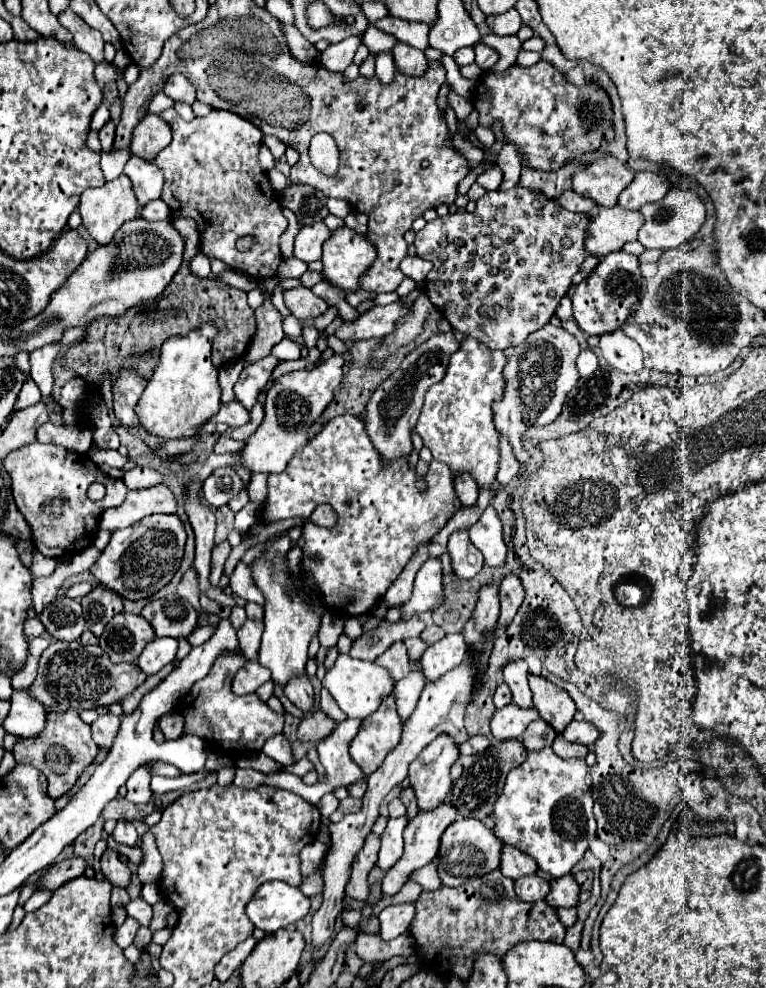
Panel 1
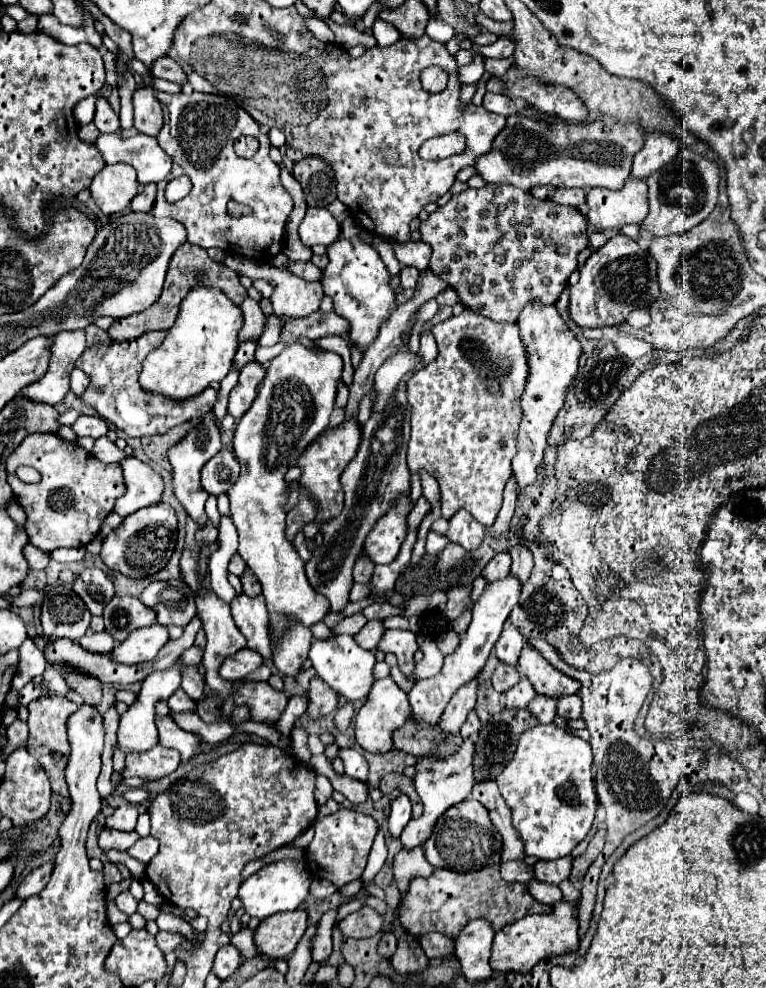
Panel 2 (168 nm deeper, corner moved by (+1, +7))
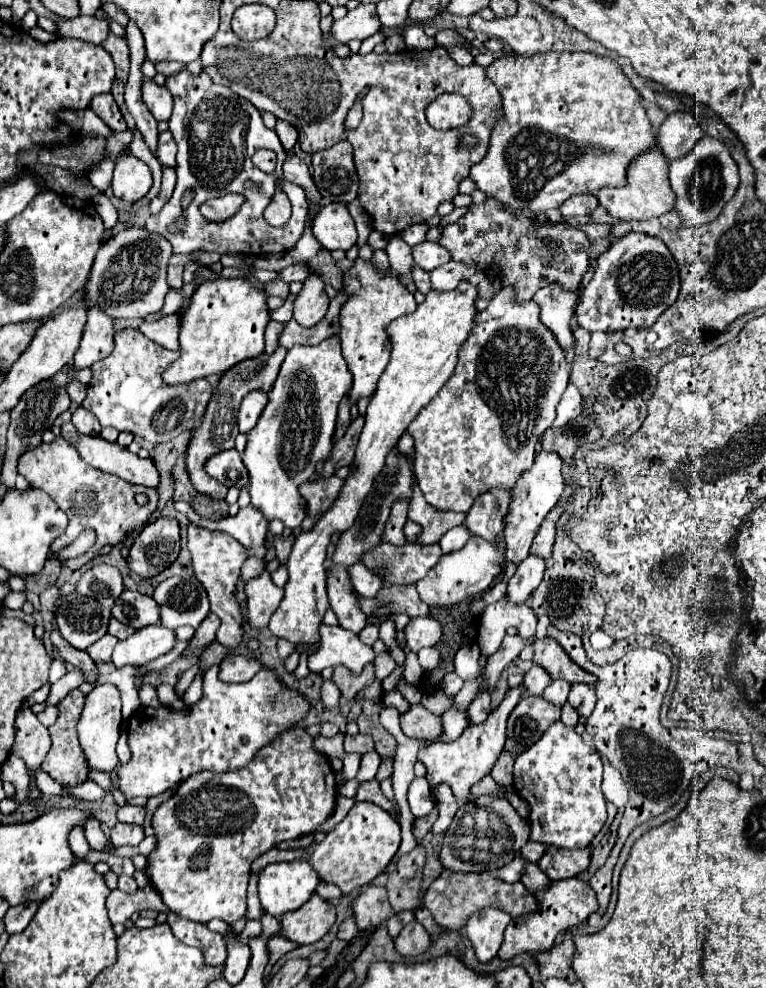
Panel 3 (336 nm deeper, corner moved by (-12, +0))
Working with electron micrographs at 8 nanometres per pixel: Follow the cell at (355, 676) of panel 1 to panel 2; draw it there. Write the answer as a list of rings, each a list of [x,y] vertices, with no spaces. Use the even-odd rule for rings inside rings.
[[[334,636],[330,640],[314,640],[308,658],[312,660],[318,676],[338,694],[344,696],[348,702],[362,702],[368,698],[370,688],[374,684],[374,654],[370,650],[364,650],[356,644],[352,636]]]

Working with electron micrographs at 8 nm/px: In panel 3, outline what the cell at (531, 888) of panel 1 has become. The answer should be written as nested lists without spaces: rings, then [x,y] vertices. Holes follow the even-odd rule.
[[[515,857],[511,863],[497,869],[497,875],[503,877],[503,881],[507,881],[507,883],[517,883],[521,879],[521,873],[523,873],[523,859],[521,857]]]

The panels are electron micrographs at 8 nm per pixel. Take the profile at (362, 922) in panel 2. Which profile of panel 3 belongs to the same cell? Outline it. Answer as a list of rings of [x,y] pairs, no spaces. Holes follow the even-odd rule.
[[[367,885],[359,897],[353,899],[355,921],[361,931],[377,929],[391,915],[391,905],[387,901],[387,889],[377,885]]]

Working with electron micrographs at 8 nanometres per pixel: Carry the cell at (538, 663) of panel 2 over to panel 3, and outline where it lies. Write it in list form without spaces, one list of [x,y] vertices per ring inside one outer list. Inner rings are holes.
[[[535,637],[533,647],[535,647],[535,663],[539,663],[539,665],[543,665],[543,669],[551,671],[553,679],[563,677],[569,683],[583,681],[591,687],[595,685],[595,675],[587,673],[575,661],[571,661],[571,657],[565,653],[565,649],[553,637],[543,637],[543,639]]]

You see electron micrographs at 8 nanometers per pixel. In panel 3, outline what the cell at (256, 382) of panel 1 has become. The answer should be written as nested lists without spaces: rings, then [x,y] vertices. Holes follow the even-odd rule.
[[[263,391],[247,393],[247,397],[243,399],[241,409],[239,409],[239,431],[241,433],[247,435],[257,425],[259,413],[263,411],[265,403],[267,403],[267,395]]]

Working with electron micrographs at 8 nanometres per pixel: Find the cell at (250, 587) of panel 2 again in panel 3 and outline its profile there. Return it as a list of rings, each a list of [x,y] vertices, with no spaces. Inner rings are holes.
[[[176,502],[174,506],[178,512],[185,514],[192,523],[211,531],[225,531],[225,533],[233,535],[239,543],[243,543],[251,549],[251,559],[243,565],[243,575],[241,575],[243,581],[249,581],[257,573],[265,571],[263,551],[267,551],[265,549],[265,533],[269,529],[269,521],[265,519],[265,515],[257,507],[253,507],[249,503],[235,517],[223,517],[219,521],[212,521],[200,517],[186,502]]]

